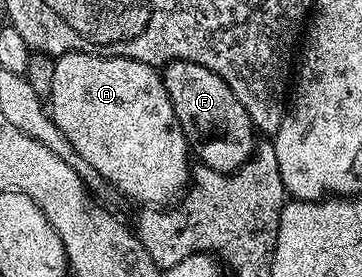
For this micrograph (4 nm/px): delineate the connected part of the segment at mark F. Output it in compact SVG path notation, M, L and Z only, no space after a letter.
M188 61L167 62L162 66L161 76L169 103L173 105L173 115L177 117L190 152L199 156L198 164L222 173L241 168L255 151L257 130L245 107L241 107L241 99L229 91L225 79L209 71L209 67Z

